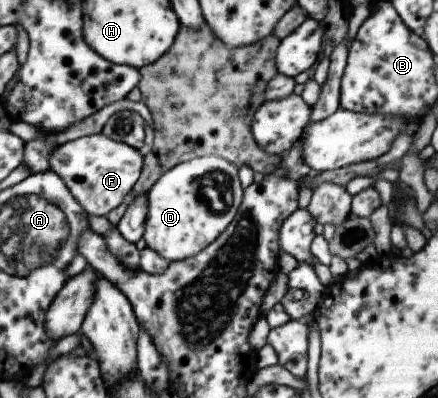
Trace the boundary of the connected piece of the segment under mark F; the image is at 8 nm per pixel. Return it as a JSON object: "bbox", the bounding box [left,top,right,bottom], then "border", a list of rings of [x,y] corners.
{"bbox":[49,133,144,217],"border":[[[101,133],[60,144],[50,156],[49,162],[51,170],[63,181],[85,213],[106,217],[130,198],[143,168],[143,156],[144,152],[111,140]]]}

